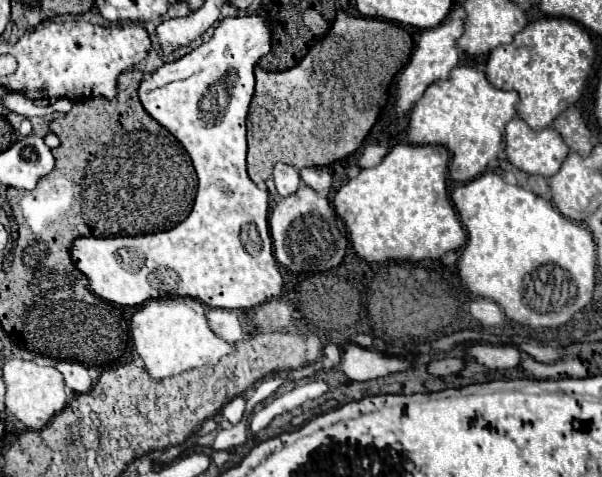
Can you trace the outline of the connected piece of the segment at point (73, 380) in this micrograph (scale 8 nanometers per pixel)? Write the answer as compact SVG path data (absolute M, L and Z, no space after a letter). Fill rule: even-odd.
M59 360L59 362L55 364L55 368L63 374L67 388L71 388L73 392L85 394L85 392L91 390L93 382L91 382L91 378L89 378L87 366L79 364L79 362L71 362L71 360Z

